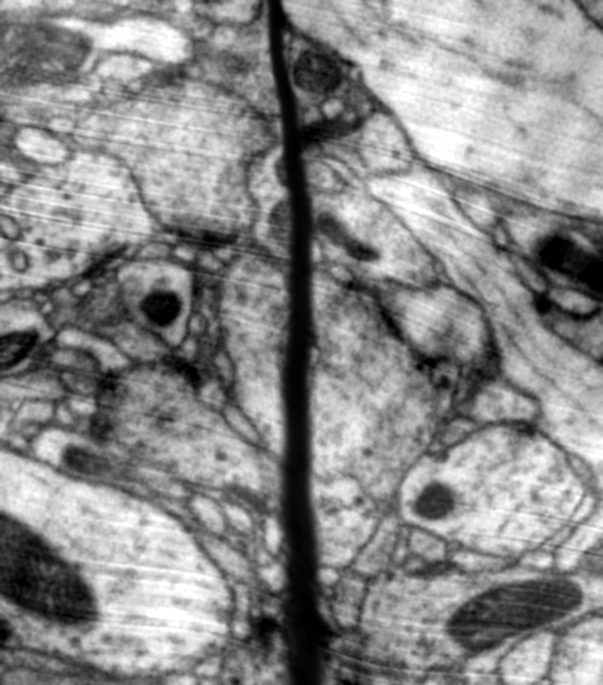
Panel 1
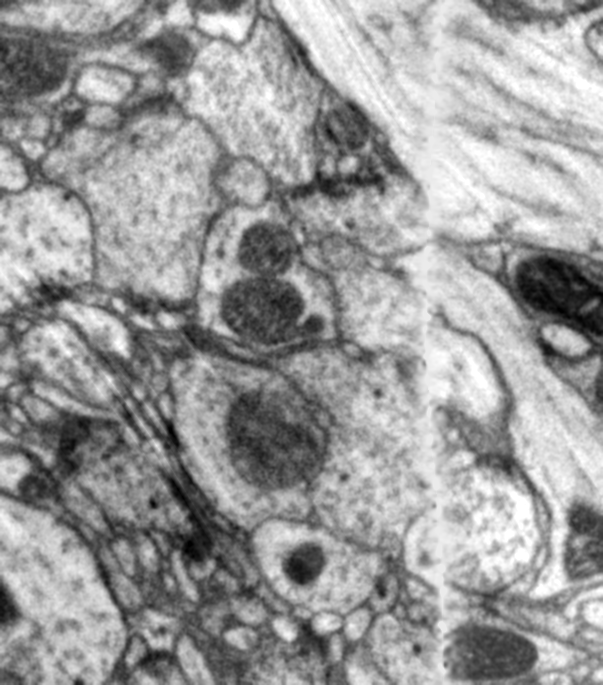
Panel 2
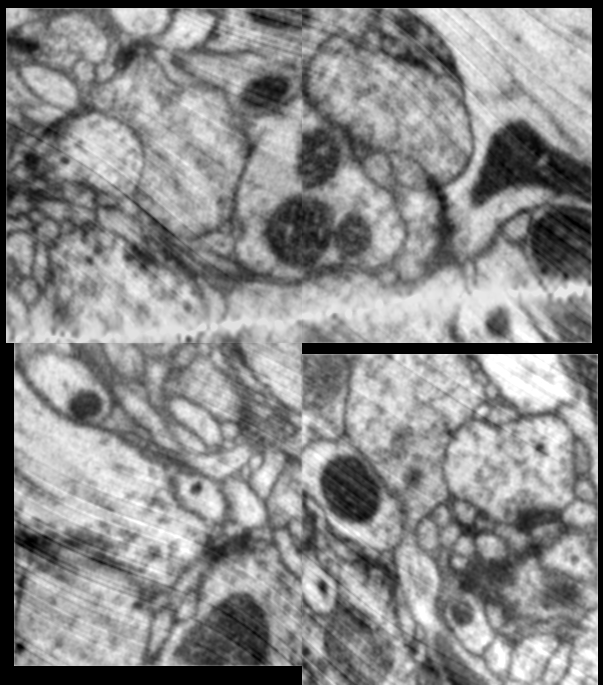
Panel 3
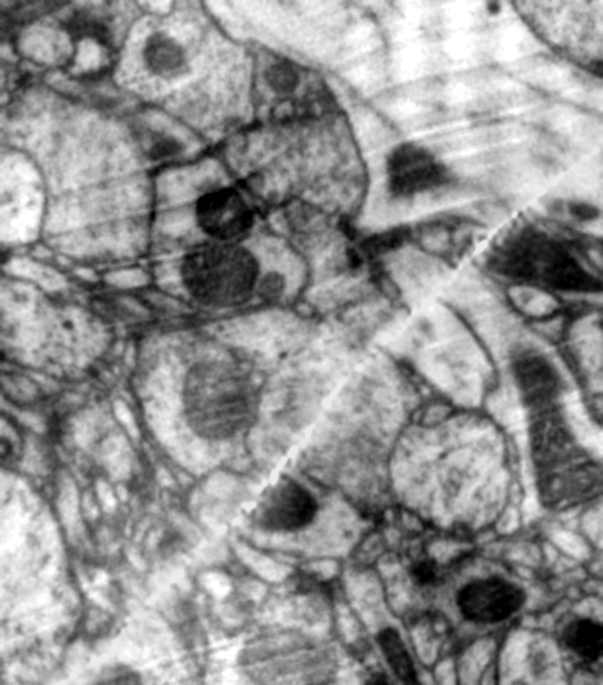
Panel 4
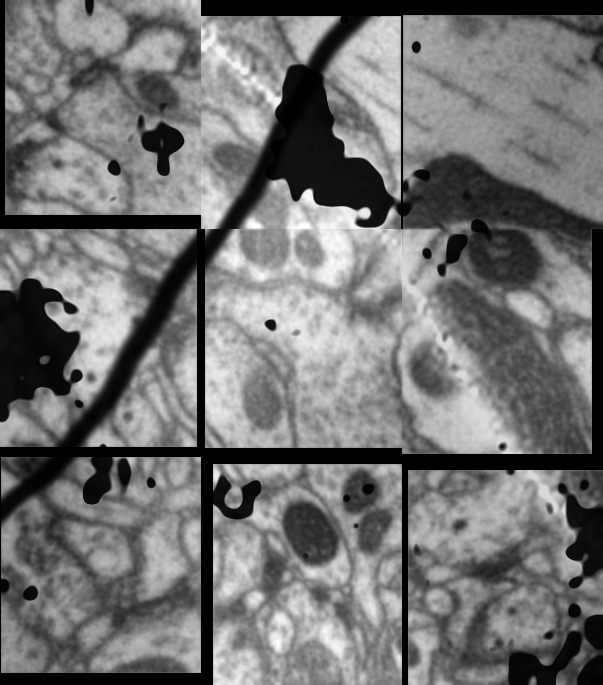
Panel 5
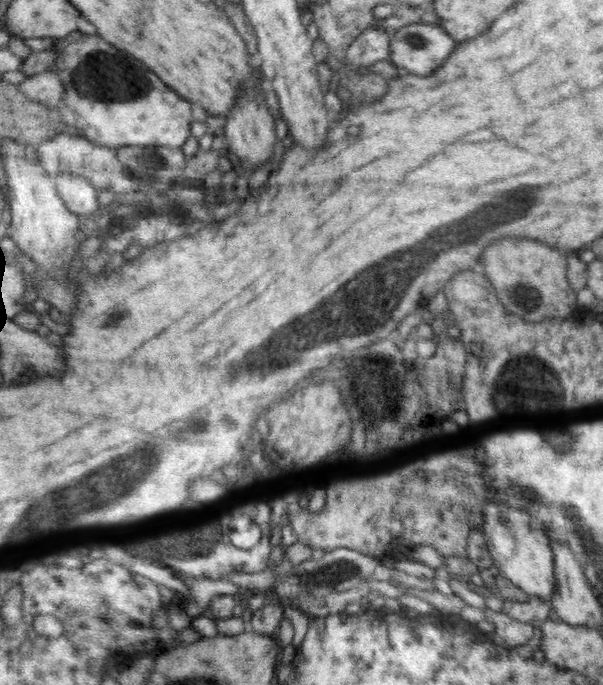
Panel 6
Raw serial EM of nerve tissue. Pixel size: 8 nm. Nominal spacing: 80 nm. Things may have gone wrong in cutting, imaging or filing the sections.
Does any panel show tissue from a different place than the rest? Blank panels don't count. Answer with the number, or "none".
6

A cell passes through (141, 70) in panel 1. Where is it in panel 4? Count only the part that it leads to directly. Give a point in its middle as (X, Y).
(39, 39)

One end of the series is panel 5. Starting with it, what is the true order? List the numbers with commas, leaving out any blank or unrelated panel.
5, 3, 4, 2, 1

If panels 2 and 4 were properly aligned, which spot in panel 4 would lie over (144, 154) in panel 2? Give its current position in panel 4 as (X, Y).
(90, 115)

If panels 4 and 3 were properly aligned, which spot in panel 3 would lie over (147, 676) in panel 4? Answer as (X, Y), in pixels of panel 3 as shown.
(269, 614)

